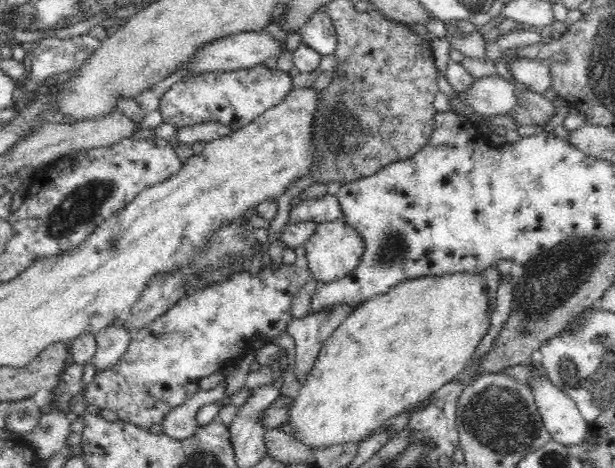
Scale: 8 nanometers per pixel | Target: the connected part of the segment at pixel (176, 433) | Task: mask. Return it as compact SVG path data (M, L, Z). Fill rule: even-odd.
M225 380L214 389L201 390L198 395L186 400L182 405L170 410L164 417L160 430L172 439L188 439L198 429L196 415L203 405L225 400Z

